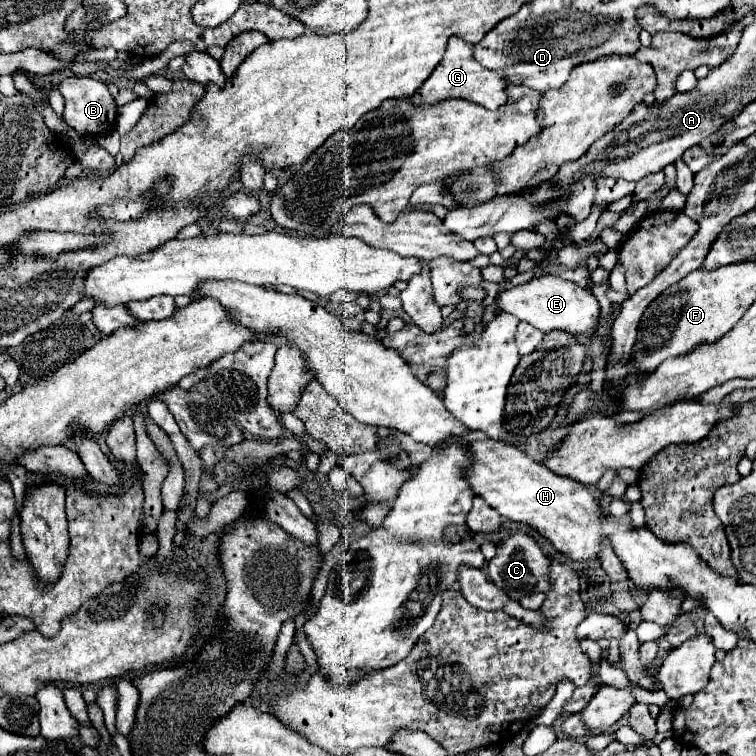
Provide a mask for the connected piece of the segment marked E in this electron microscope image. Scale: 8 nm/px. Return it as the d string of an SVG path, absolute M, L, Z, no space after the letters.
M548 272L532 278L526 284L500 290L496 296L496 308L498 308L498 312L508 312L508 314L516 316L518 320L524 320L524 322L536 326L542 332L568 330L574 336L580 336L580 334L588 332L590 328L594 328L600 318L600 304L590 290L580 288L578 284L552 276Z

